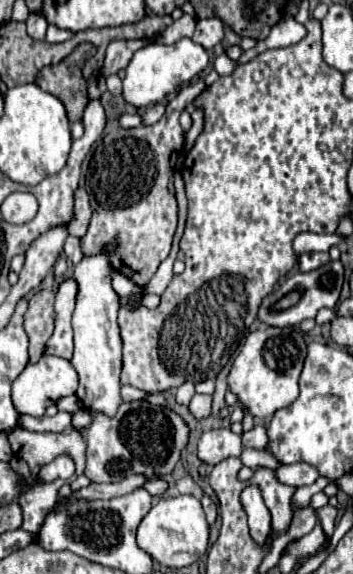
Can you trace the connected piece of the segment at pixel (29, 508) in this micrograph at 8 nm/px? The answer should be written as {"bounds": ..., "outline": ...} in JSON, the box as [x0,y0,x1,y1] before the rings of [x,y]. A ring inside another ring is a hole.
{"bounds":[19,479,65,535],"outline":[[[57,479],[51,483],[37,483],[25,495],[19,497],[19,505],[23,509],[23,529],[31,535],[37,535],[47,513],[57,503],[57,489],[65,481]]]}

